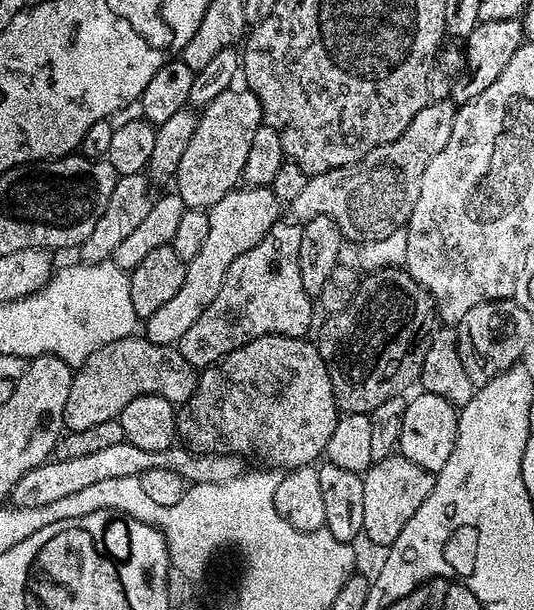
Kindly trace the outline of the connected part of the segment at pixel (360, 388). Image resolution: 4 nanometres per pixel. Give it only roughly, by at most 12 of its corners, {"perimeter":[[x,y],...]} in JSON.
{"perimeter":[[402,268],[358,281],[316,343],[339,413],[419,383],[436,327]]}

